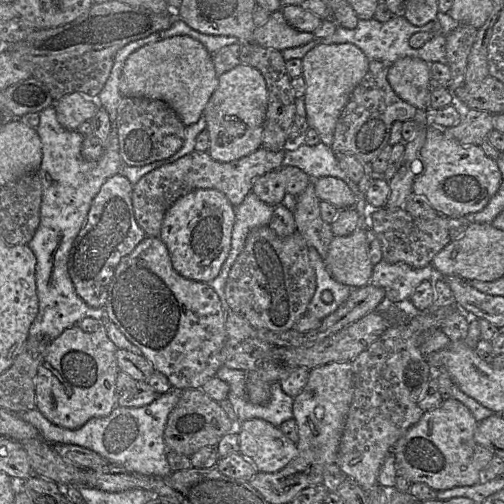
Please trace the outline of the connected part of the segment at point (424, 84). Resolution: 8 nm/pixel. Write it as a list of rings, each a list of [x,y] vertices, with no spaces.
[[[417,57],[400,58],[390,65],[388,82],[401,99],[416,109],[431,109],[433,82],[430,63]]]

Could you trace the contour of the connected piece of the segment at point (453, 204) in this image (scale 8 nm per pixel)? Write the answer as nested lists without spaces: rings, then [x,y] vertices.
[[[426,127],[426,139],[421,149],[423,172],[413,183],[413,193],[422,195],[441,215],[462,217],[481,211],[497,192],[501,172],[497,162],[488,157],[481,145],[463,144],[446,135],[448,127]]]

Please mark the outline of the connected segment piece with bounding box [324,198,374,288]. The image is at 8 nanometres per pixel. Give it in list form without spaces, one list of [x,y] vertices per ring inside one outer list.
[[[356,198],[358,228],[349,236],[335,236],[330,243],[325,265],[339,283],[360,288],[371,283],[374,264],[368,251],[368,230],[372,208],[365,198]]]

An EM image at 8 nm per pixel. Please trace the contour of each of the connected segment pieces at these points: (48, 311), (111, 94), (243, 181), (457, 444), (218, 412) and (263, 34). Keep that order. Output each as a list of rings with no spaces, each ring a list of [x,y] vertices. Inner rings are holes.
[[[55,106],[44,109],[39,114],[40,123],[36,128],[41,140],[42,162],[38,170],[42,185],[42,201],[40,206],[40,223],[27,244],[36,257],[36,290],[39,301],[38,314],[29,329],[29,337],[45,335],[49,341],[56,339],[64,330],[76,325],[86,317],[104,321],[106,310],[88,306],[76,293],[68,272],[68,260],[73,243],[84,226],[91,203],[99,193],[102,185],[110,177],[120,173],[124,164],[119,154],[119,140],[114,136],[108,138],[107,146],[97,161],[87,161],[81,154],[83,137],[77,131],[64,129],[56,118]]]
[[[153,33],[146,38],[128,43],[116,53],[110,75],[96,99],[100,107],[108,113],[110,131],[113,123],[116,123],[118,107],[123,98],[119,90],[119,84],[122,69],[126,60],[138,49],[155,43],[154,41],[158,38],[160,38],[159,33]]]
[[[259,148],[246,157],[232,162],[218,162],[208,152],[193,151],[177,161],[163,165],[143,176],[132,191],[134,217],[147,237],[159,237],[166,212],[181,197],[198,190],[217,190],[230,204],[238,207],[252,192],[255,181],[283,167],[285,151],[270,151]]]
[[[451,397],[443,400],[436,409],[425,411],[421,419],[413,425],[395,444],[395,464],[397,476],[404,475],[413,483],[425,483],[436,491],[459,486],[473,486],[483,480],[483,472],[475,466],[475,441],[477,421],[470,409],[457,399]]]
[[[201,388],[185,389],[180,392],[180,398],[168,416],[164,429],[166,451],[191,457],[203,447],[215,447],[228,433],[240,433],[240,423],[229,419],[220,403],[211,399]]]
[[[282,13],[269,16],[268,22],[255,29],[253,43],[279,52],[304,46],[314,39],[314,34],[299,32],[290,27]]]

